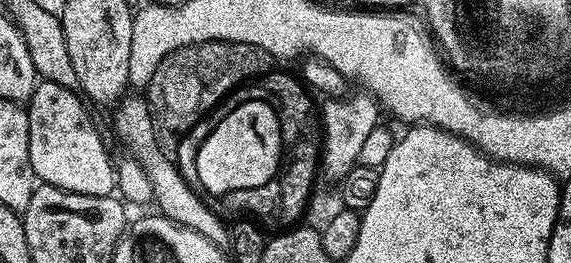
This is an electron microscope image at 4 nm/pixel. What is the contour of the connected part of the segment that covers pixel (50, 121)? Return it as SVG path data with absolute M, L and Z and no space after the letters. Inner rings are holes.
M42 80L35 85L33 95L27 101L33 176L38 182L59 187L64 193L108 197L115 189L115 161L114 158L109 158L109 153L105 150L105 141L101 138L96 123L89 118L84 104L86 105L86 102L74 90L59 87L59 83Z

